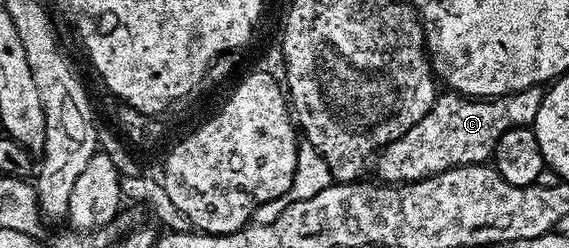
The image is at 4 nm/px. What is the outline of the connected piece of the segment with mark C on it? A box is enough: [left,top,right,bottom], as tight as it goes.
[375,86,546,184]

